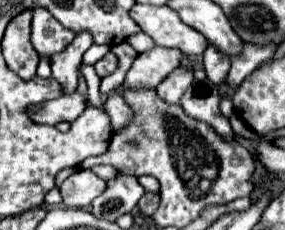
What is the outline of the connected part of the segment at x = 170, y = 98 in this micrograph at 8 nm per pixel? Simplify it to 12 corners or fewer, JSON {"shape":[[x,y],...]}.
{"shape":[[178,66],[156,86],[162,100],[178,104],[194,80]]}

